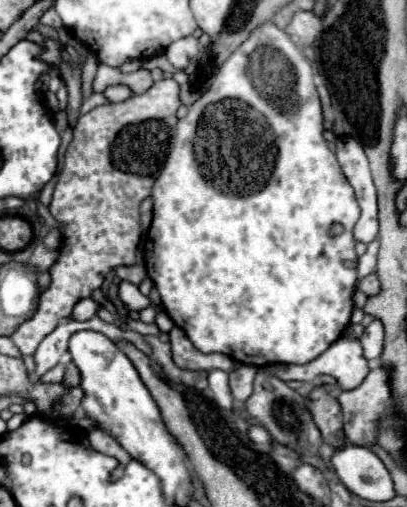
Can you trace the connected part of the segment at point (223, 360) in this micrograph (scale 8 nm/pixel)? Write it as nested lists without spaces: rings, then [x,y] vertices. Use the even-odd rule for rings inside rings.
[[[173,326],[169,336],[171,336],[173,360],[179,368],[185,368],[185,370],[215,370],[215,368],[219,368],[225,372],[231,372],[235,368],[233,360],[225,354],[199,352],[179,326]]]

